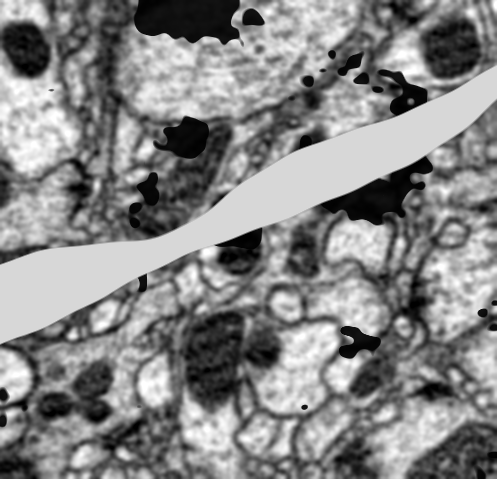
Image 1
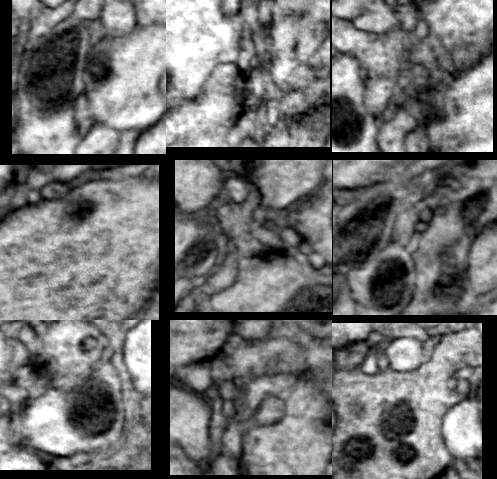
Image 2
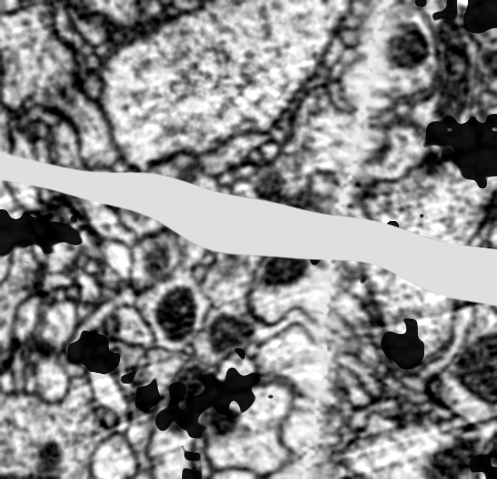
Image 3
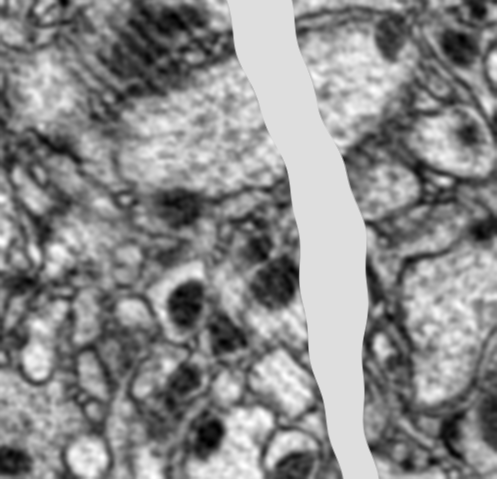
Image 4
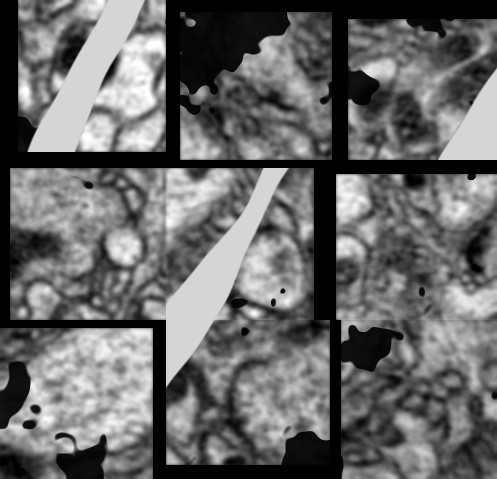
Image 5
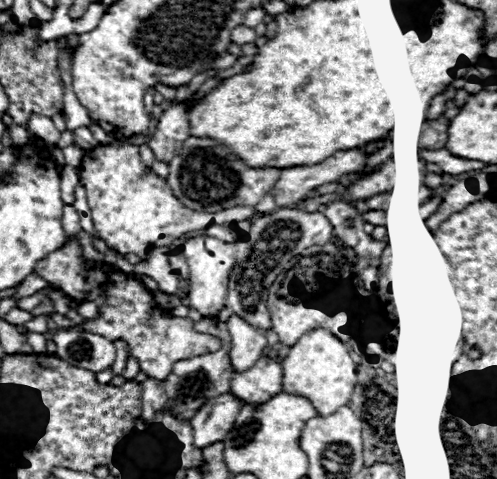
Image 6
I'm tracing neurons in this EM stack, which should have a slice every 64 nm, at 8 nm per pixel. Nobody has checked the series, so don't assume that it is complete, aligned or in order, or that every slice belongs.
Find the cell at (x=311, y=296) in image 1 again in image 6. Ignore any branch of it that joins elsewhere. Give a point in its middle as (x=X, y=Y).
(x=319, y=366)

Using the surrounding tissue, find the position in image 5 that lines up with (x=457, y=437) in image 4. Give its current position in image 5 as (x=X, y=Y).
(x=479, y=252)

